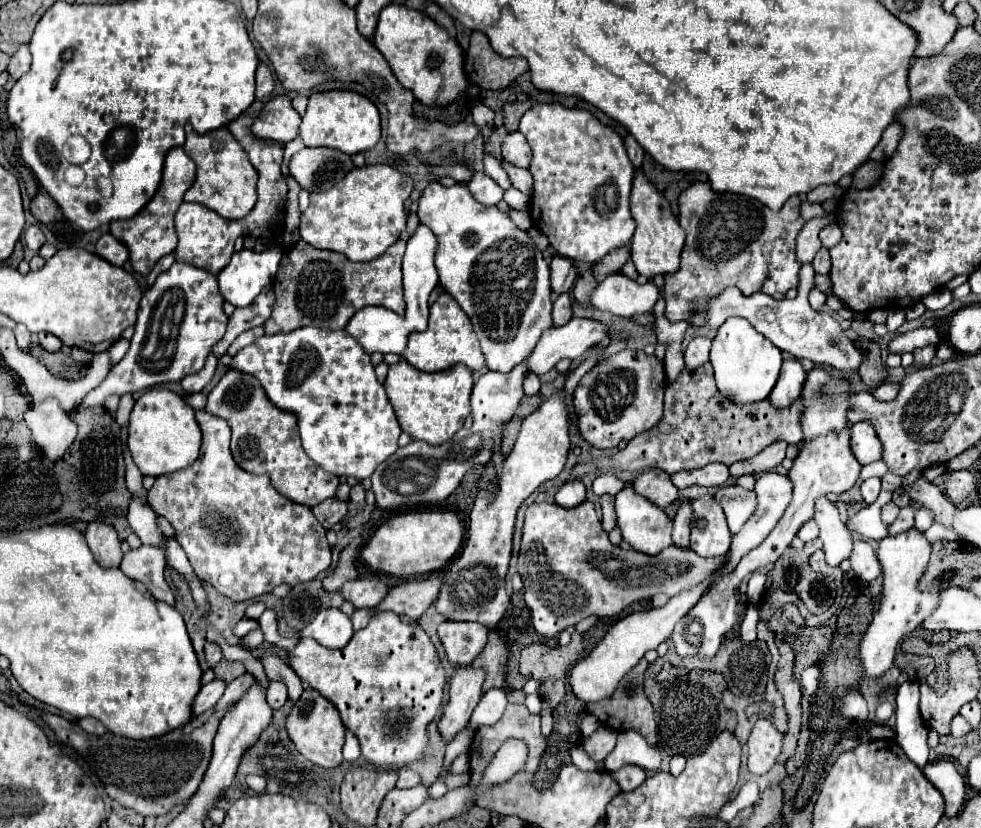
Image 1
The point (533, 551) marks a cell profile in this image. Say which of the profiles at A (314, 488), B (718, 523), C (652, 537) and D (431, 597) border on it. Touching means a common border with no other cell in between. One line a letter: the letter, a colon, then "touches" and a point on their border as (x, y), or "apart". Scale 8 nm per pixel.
A: apart
B: touches (705, 557)
C: touches (651, 554)
D: apart

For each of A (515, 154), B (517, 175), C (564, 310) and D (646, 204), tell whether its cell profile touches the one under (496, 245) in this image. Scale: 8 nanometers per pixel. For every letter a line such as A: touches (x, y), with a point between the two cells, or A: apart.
A: apart
B: apart
C: touches (550, 315)
D: apart

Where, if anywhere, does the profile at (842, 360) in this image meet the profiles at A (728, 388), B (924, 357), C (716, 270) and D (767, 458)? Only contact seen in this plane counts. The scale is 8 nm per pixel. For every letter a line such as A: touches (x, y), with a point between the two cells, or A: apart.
A: touches (754, 329)
B: apart
C: touches (743, 293)
D: apart

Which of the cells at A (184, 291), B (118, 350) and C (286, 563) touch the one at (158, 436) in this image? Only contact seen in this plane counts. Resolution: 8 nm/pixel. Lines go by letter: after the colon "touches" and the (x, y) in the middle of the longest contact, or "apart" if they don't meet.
A: touches (152, 387)
B: apart
C: touches (199, 448)

